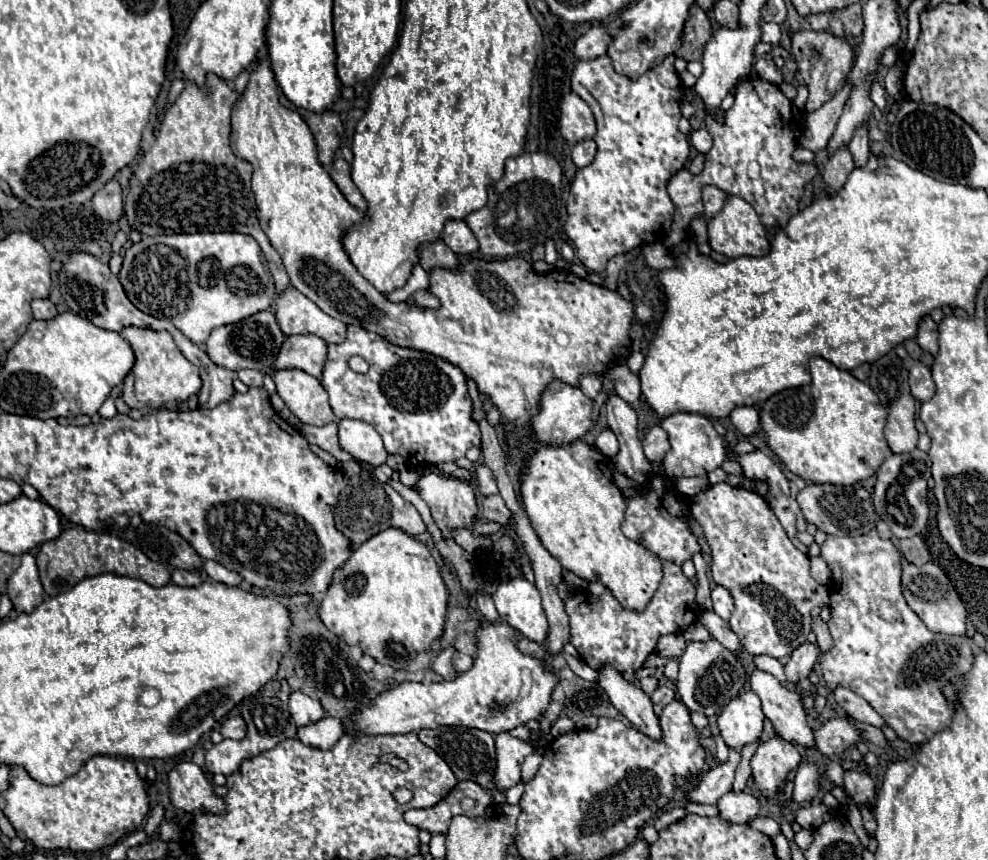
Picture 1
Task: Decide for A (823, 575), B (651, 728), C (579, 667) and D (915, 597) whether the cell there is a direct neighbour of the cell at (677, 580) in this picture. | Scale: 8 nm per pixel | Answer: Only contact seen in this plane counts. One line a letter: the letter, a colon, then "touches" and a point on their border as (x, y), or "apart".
A: apart
B: touches (613, 666)
C: touches (586, 663)
D: apart

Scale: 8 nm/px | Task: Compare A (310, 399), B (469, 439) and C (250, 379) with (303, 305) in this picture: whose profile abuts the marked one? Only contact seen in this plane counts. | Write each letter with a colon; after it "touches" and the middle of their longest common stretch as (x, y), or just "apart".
A: apart
B: touches (342, 340)
C: apart

